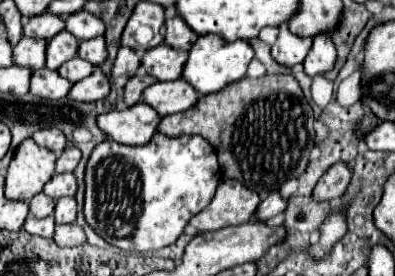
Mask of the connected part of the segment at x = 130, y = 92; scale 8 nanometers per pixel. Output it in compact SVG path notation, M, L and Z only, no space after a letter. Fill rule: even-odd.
M134 76L132 80L128 80L128 84L124 88L124 102L126 102L126 106L138 104L142 100L144 88L148 88L154 82L156 82L154 76Z

